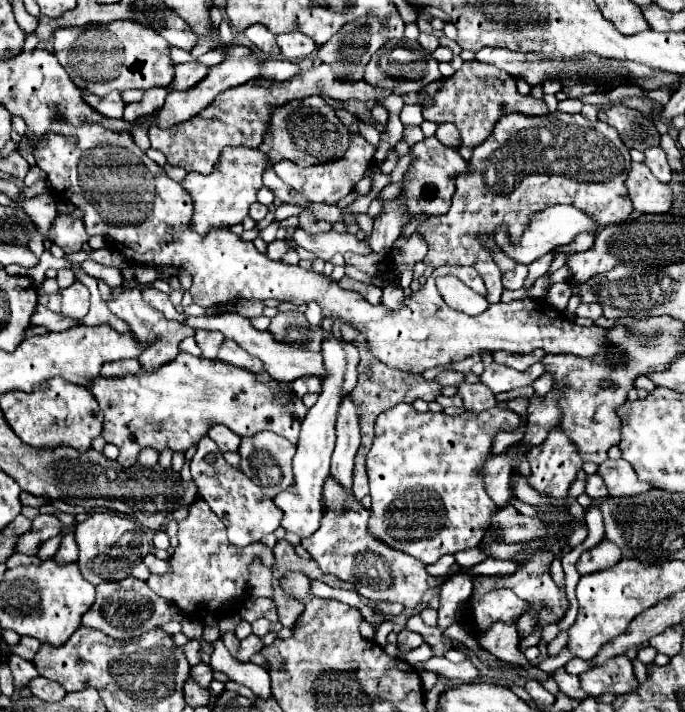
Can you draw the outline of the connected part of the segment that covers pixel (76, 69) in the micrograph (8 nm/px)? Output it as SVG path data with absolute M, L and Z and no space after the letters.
M133 20L59 28L53 36L53 54L79 88L97 96L107 96L113 90L123 92L127 88L147 90L153 86L167 86L175 74L169 58L169 44L151 28Z

